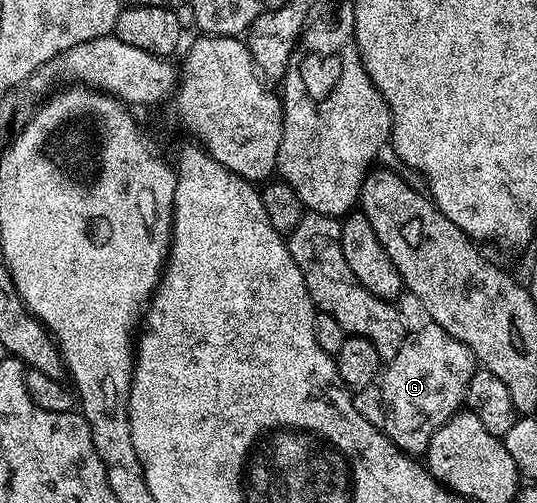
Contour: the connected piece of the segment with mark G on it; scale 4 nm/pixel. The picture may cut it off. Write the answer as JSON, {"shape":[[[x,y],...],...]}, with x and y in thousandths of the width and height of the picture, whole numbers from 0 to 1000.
{"shape":[[[791,642],[786,654],[760,664],[752,682],[743,690],[743,706],[728,714],[715,728],[706,750],[717,803],[717,863],[743,887],[750,899],[764,905],[784,905],[797,895],[799,875],[853,819],[866,803],[870,761],[877,761],[877,746],[892,730],[892,720],[870,688],[855,674],[847,674],[821,646]]]}

